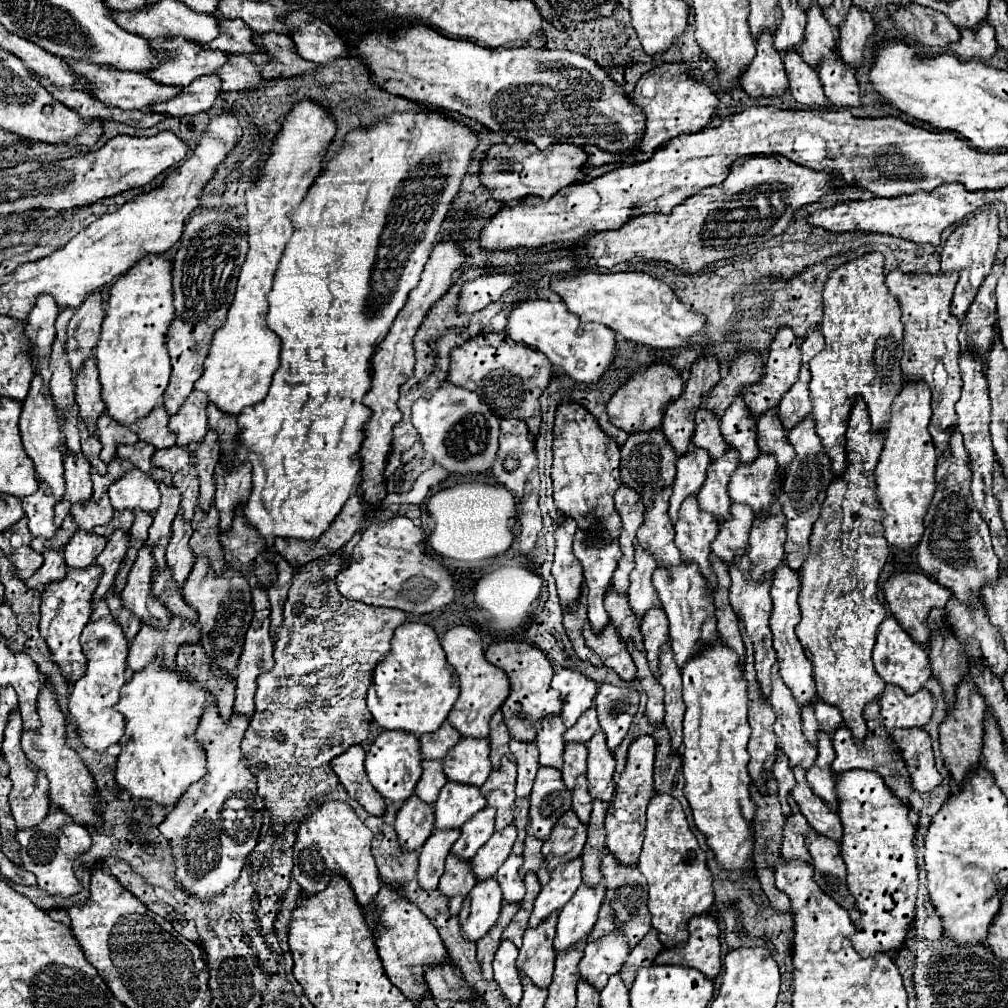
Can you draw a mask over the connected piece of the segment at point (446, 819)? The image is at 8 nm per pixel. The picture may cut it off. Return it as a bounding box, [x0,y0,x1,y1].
[434,781,486,831]

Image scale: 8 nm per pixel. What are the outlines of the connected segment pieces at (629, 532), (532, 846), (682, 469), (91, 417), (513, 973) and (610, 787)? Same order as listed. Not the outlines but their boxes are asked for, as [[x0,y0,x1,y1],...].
[[612,485,644,593],[520,837,544,877],[670,449,710,523],[76,357,104,435],[494,941,522,1007],[586,731,614,801]]

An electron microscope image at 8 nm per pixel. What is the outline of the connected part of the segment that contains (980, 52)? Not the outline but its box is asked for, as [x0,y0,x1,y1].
[950,21,998,61]

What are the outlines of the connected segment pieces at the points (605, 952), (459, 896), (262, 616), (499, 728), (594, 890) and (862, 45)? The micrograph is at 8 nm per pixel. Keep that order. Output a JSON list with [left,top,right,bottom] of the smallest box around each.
[[578,933,630,989],[438,855,476,915],[234,589,272,717],[488,711,510,769],[554,883,606,953],[838,7,874,69]]

